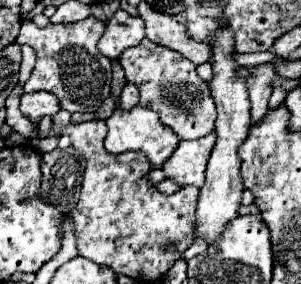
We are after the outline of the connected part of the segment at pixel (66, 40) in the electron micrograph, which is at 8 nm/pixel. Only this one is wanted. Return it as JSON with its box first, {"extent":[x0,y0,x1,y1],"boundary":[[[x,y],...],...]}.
{"extent":[16,16,112,112],"boundary":[[[88,16],[86,20],[74,22],[74,24],[48,24],[46,28],[38,28],[34,22],[22,24],[16,42],[30,44],[36,50],[36,66],[24,86],[24,92],[48,90],[58,96],[62,108],[68,112],[96,112],[102,106],[102,102],[108,98],[110,80],[112,80],[112,62],[110,62],[110,58],[102,56],[96,46],[102,32],[104,32],[104,24],[100,20],[96,20],[94,16]]]}

